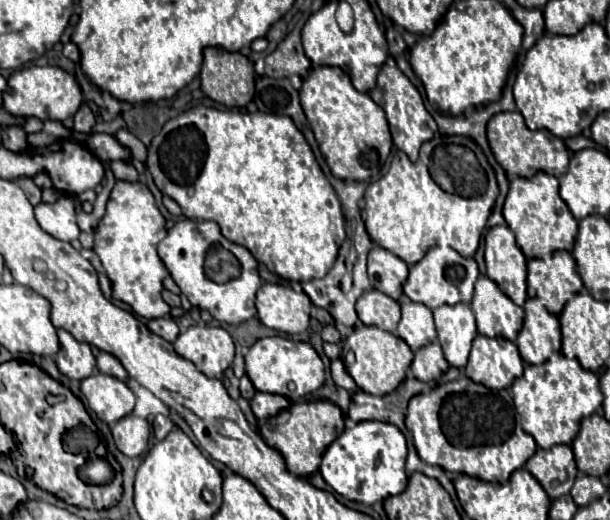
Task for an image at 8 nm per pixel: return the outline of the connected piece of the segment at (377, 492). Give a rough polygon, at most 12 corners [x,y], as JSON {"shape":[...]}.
{"shape":[[358,422],[319,472],[340,496],[374,504],[406,488],[406,438]]}

